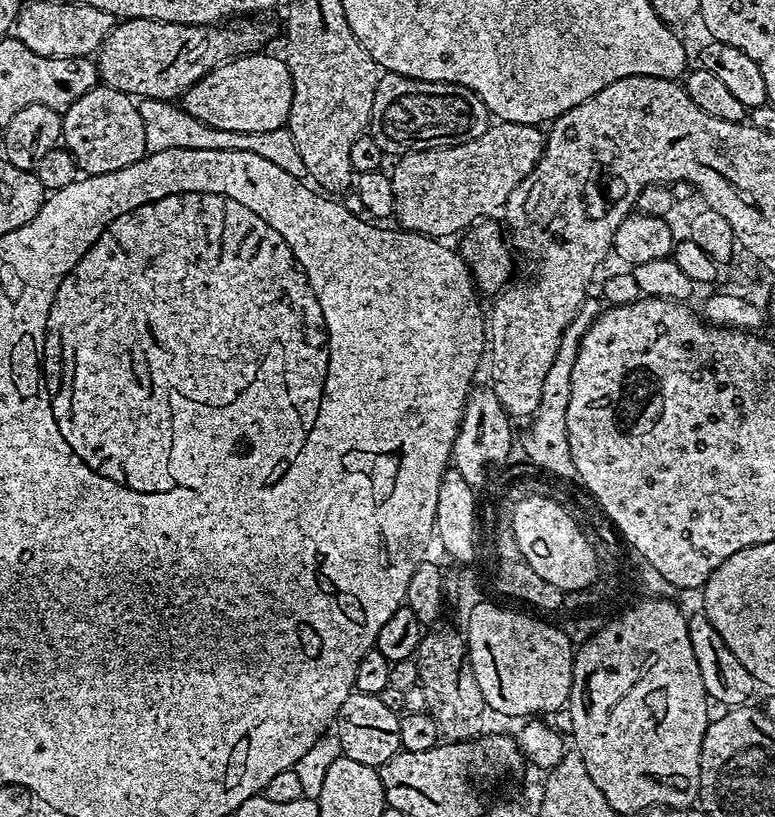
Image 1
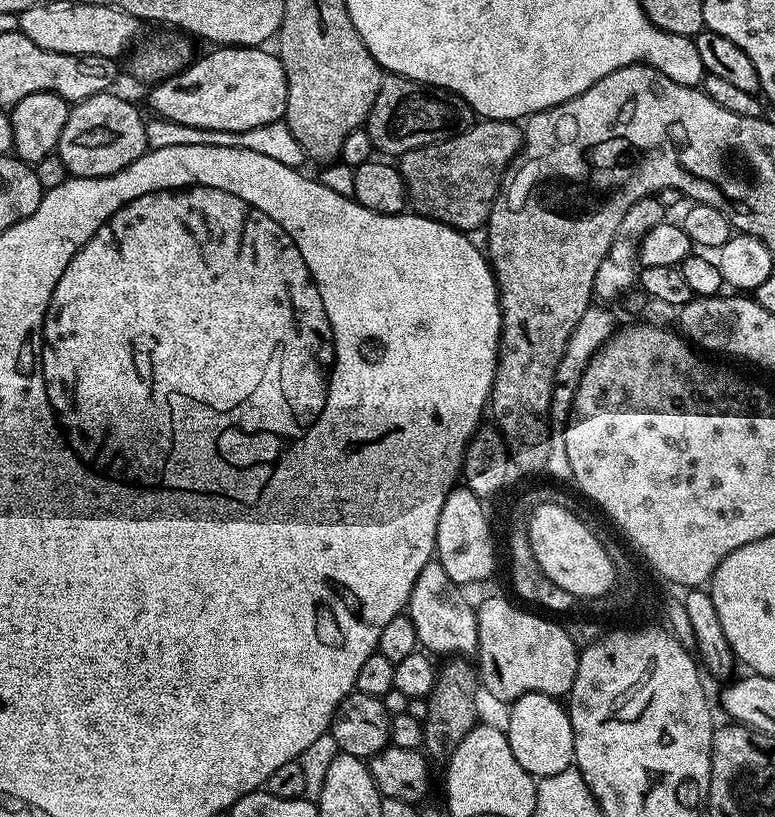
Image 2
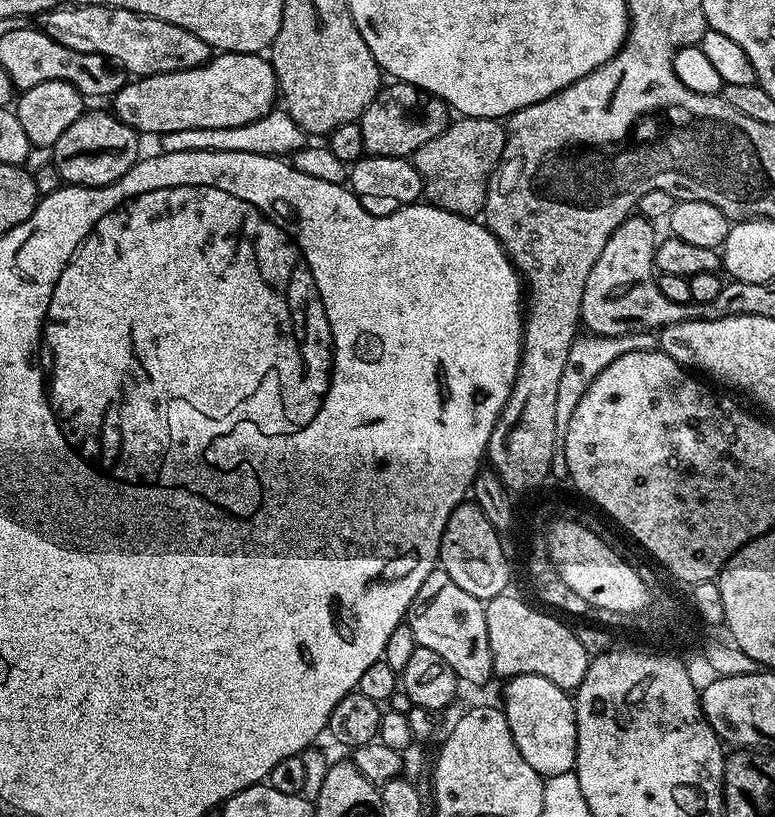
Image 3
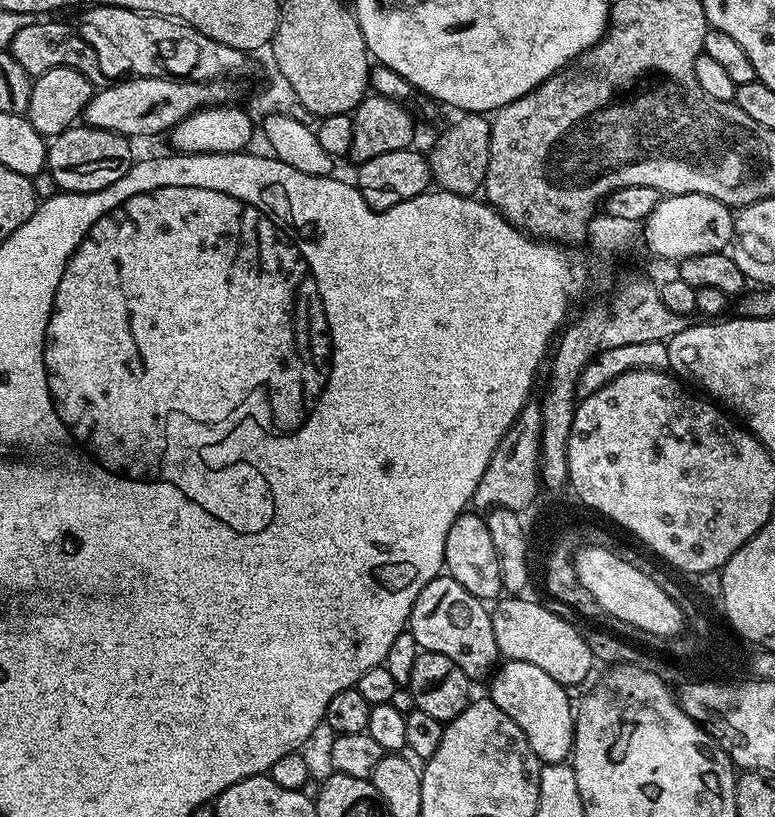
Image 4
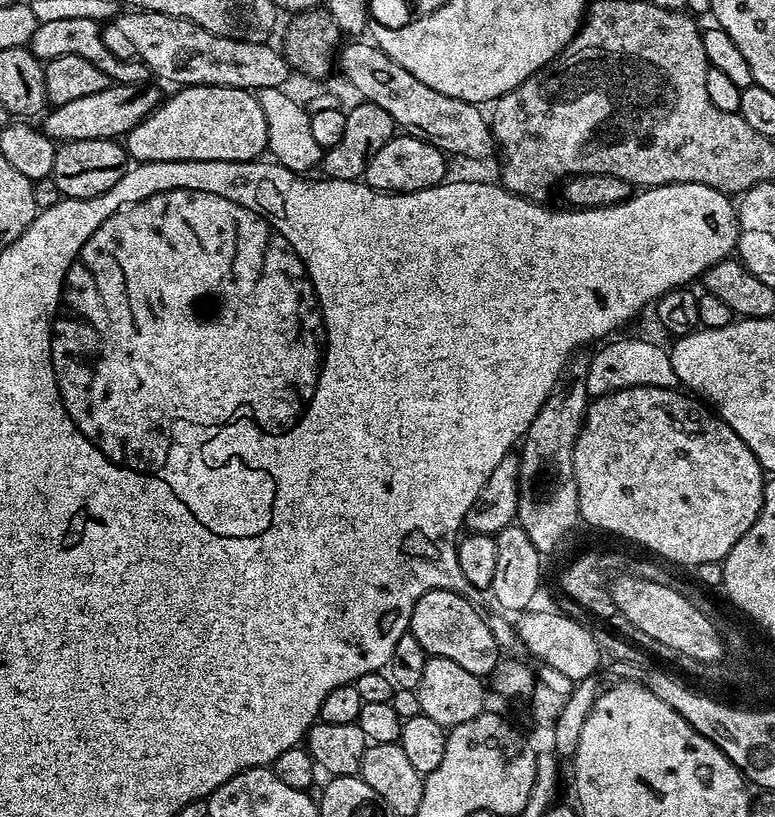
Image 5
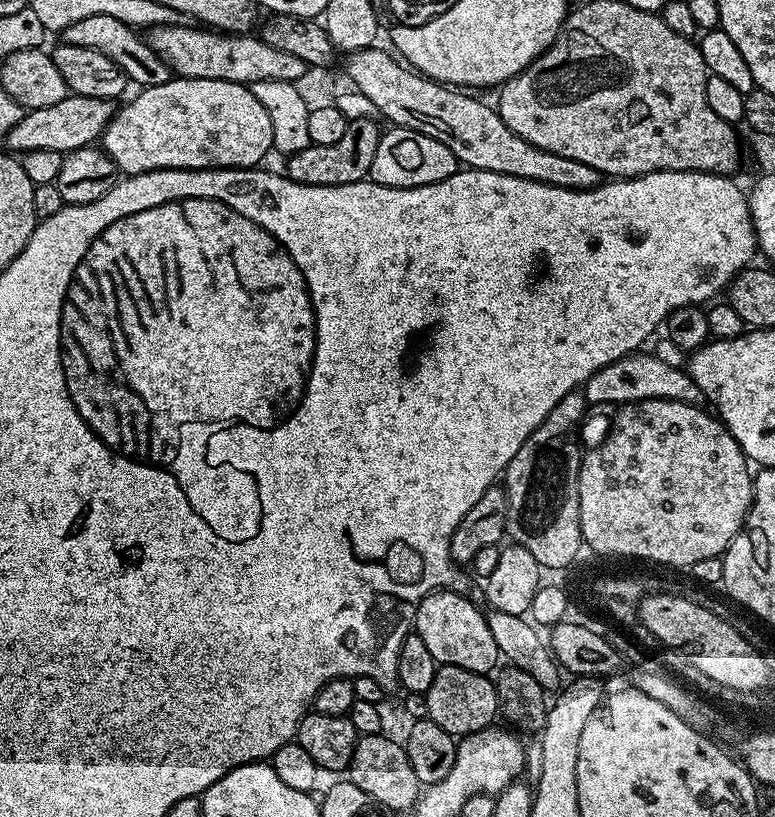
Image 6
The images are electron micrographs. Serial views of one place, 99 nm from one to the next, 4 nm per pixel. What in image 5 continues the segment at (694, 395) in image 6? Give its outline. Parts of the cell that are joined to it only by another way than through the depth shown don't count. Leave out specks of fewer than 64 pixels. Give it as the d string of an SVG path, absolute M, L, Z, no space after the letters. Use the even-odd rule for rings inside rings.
M628 336L625 340L616 339L620 338L609 339L600 346L605 348L597 347L597 352L588 360L586 390L589 397L604 396L607 392L633 388L639 384L659 388L676 388L680 384L678 374L674 374L674 362L667 347L656 345L652 338L635 340L634 337Z

